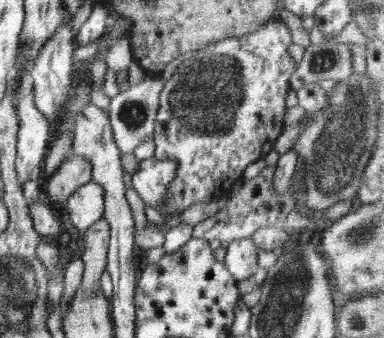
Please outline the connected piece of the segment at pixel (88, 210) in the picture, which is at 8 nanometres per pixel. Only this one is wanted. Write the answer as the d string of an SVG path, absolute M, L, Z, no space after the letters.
M91 181L69 197L68 214L80 232L86 232L105 214L104 196L104 188Z

